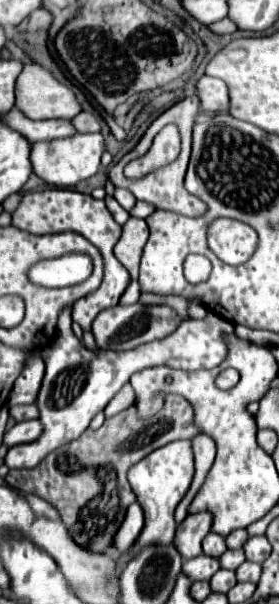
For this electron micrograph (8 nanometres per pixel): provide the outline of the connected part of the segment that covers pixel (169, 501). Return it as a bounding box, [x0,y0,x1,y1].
[117,441,193,573]

